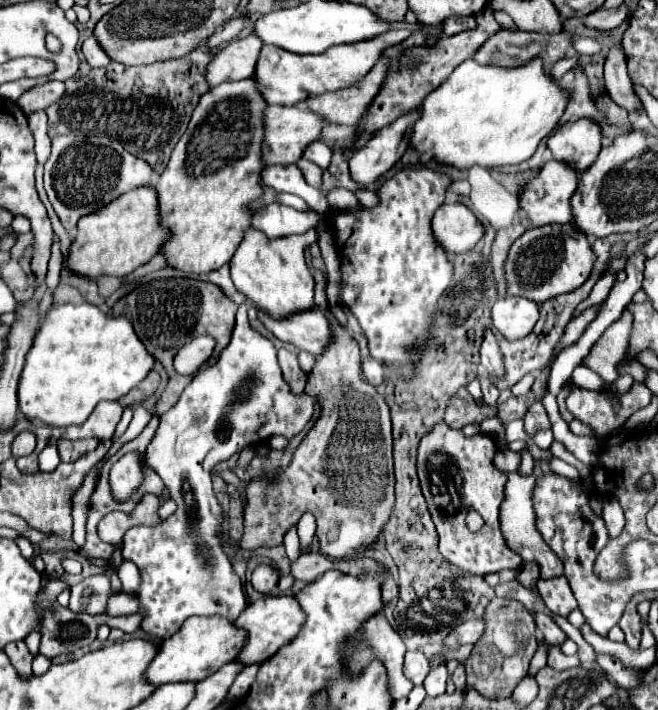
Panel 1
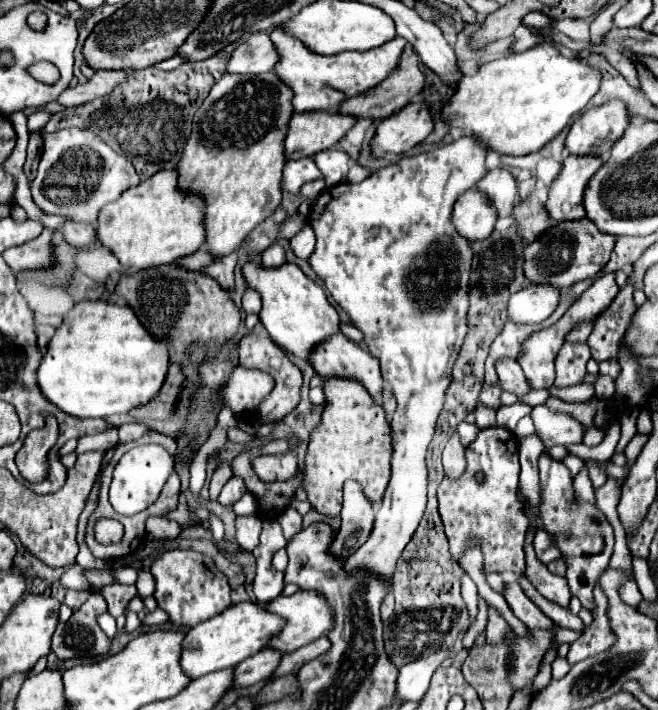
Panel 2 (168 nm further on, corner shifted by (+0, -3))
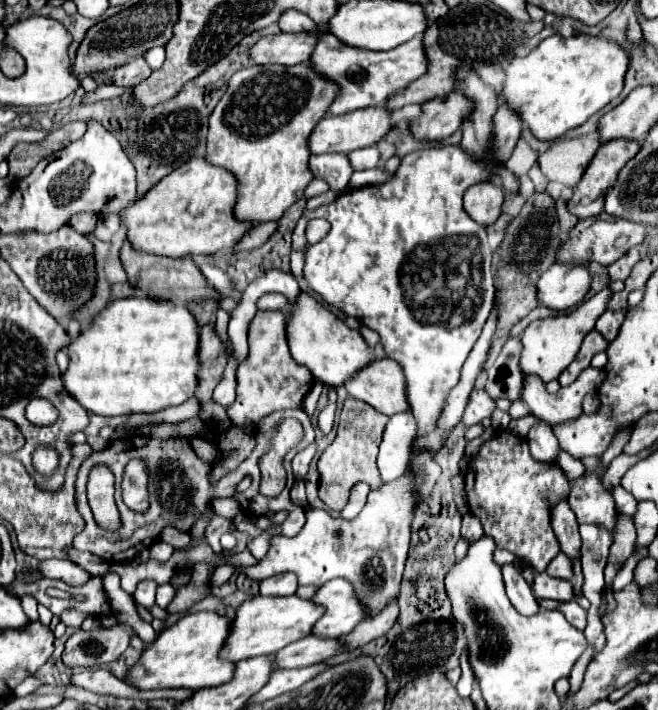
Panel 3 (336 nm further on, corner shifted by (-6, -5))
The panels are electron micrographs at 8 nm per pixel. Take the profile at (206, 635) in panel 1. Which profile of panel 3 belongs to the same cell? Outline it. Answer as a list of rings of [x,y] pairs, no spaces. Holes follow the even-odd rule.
[[[254,596],[240,604],[232,620],[230,634],[224,642],[224,648],[220,650],[220,658],[226,658],[228,662],[236,664],[240,660],[254,658],[254,656],[270,656],[276,650],[308,636],[312,626],[322,614],[324,614],[322,606],[316,606],[310,600],[300,600],[298,596],[288,596],[288,598]]]

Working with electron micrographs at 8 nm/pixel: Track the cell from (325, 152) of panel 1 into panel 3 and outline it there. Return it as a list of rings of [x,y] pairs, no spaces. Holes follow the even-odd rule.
[[[366,146],[362,150],[352,150],[346,154],[348,160],[352,162],[354,170],[368,170],[368,168],[376,168],[380,162],[380,154],[376,146]]]

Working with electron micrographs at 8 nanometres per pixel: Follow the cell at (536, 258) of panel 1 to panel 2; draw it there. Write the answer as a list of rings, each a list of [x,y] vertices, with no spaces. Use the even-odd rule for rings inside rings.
[[[586,218],[574,222],[560,222],[526,246],[524,272],[530,282],[550,282],[558,288],[568,288],[574,282],[596,276],[608,264],[616,240],[616,236],[606,236],[604,232],[598,232],[596,224]]]

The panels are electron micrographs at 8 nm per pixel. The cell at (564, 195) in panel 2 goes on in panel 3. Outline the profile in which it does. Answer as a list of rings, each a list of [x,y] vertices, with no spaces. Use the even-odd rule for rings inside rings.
[[[612,140],[602,144],[596,154],[592,156],[592,162],[588,164],[588,170],[584,172],[584,176],[580,178],[580,182],[574,186],[574,194],[568,200],[568,212],[578,216],[578,218],[592,218],[598,216],[604,210],[604,194],[606,188],[612,184],[612,180],[616,180],[616,174],[624,168],[624,162],[628,162],[628,158],[636,156],[636,150],[640,150],[640,142],[628,142],[628,140]]]

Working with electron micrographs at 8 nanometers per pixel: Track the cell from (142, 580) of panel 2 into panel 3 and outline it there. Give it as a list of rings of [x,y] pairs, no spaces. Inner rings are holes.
[[[168,584],[158,586],[158,592],[156,592],[156,604],[158,604],[160,608],[166,608],[168,602],[172,602],[174,594],[176,594],[176,590],[172,590],[172,586],[168,586]]]

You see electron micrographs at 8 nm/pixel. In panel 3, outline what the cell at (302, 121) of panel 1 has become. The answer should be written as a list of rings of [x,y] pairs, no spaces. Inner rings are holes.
[[[362,108],[362,110],[354,110],[350,114],[342,114],[342,116],[326,114],[312,130],[312,134],[308,138],[308,150],[310,150],[310,154],[350,152],[356,148],[376,144],[378,140],[382,140],[388,134],[388,130],[390,130],[390,122],[388,122],[386,108]]]

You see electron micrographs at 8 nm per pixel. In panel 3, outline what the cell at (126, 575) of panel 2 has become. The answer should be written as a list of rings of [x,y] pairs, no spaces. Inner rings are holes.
[[[154,542],[150,546],[150,550],[156,550],[156,552],[150,552],[150,558],[158,560],[158,562],[166,562],[174,552],[174,548],[170,544],[166,544],[166,542]]]

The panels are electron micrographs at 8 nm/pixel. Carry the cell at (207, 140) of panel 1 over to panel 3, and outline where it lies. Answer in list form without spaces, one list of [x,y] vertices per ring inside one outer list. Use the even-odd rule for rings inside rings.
[[[308,62],[300,66],[246,66],[230,78],[228,90],[208,120],[206,160],[236,178],[238,196],[232,210],[236,220],[254,224],[280,220],[286,208],[304,196],[304,188],[312,180],[306,140],[334,96],[336,86],[324,82]]]

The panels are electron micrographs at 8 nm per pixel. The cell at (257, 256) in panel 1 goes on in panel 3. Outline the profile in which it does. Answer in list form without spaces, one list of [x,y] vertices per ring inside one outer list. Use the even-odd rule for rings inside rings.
[[[300,292],[294,302],[288,302],[286,314],[286,336],[290,354],[298,364],[306,366],[320,382],[330,386],[342,386],[352,374],[356,374],[356,370],[360,370],[360,366],[366,366],[374,360],[374,354],[368,350],[360,332],[348,328],[344,320],[340,320],[308,292]]]

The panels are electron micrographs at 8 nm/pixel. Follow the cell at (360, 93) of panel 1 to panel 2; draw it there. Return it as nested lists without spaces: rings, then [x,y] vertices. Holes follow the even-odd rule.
[[[408,44],[404,48],[404,54],[402,54],[402,60],[400,60],[400,66],[396,68],[396,72],[392,72],[382,84],[378,84],[374,90],[370,92],[364,92],[360,96],[354,96],[346,102],[342,102],[340,110],[344,114],[350,114],[350,116],[358,116],[358,118],[376,118],[376,120],[382,120],[390,115],[394,114],[396,110],[404,108],[412,98],[416,98],[420,92],[424,90],[424,72],[420,70],[420,60],[418,60],[418,54],[414,52],[414,48]]]

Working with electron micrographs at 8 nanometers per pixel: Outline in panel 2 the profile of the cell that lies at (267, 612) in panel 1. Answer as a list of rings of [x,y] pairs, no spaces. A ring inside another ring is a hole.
[[[298,590],[292,596],[278,596],[270,604],[266,604],[266,608],[270,612],[280,614],[282,618],[286,618],[284,630],[270,640],[270,648],[278,648],[282,652],[294,652],[296,648],[314,642],[316,638],[328,634],[330,628],[334,628],[334,612],[332,612],[330,604],[326,604],[326,596],[322,596],[322,592]]]

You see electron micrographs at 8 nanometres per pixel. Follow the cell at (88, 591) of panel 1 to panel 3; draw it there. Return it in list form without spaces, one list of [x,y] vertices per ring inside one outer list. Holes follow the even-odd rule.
[[[142,580],[136,586],[136,592],[132,594],[132,598],[138,606],[150,608],[154,604],[154,594],[156,594],[156,582],[154,580]]]

